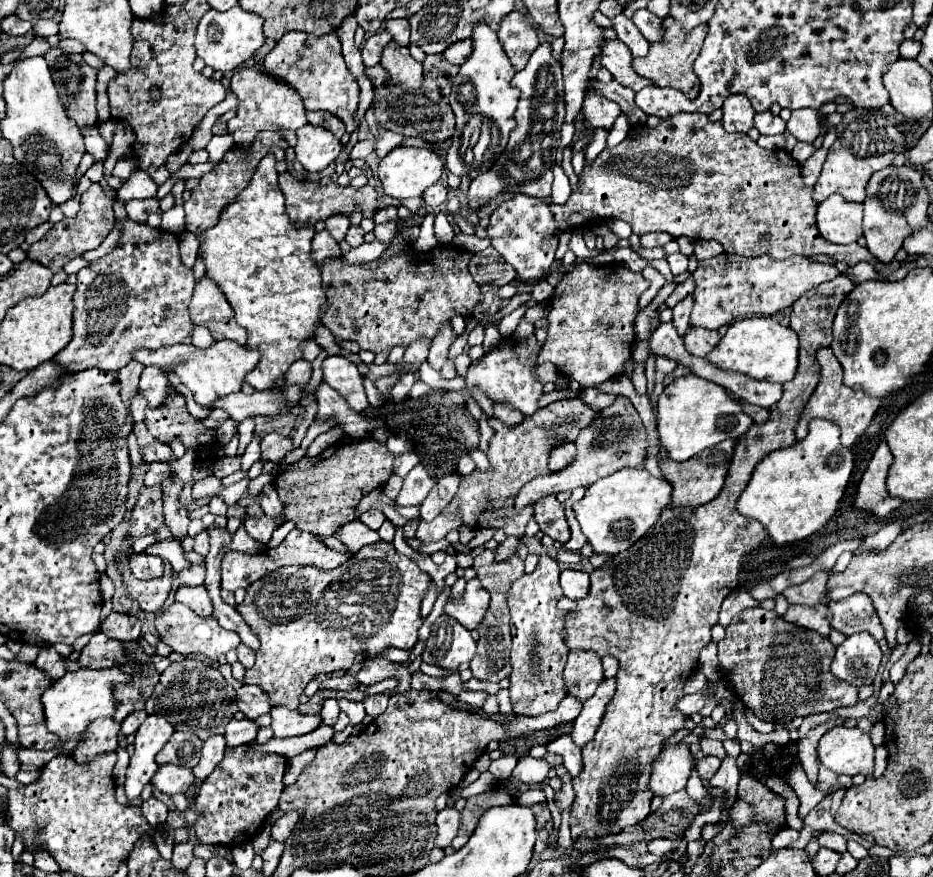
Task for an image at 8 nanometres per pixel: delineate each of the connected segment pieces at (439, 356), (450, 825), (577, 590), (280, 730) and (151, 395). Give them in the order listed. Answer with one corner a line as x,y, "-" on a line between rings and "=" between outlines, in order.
446,325
442,331
440,331
440,335
432,341
432,347
430,347
430,353
428,353
428,363
430,363
430,367
434,367
434,369
440,369
442,365
444,365
444,361
446,361
446,355
448,355
448,347
452,345
452,327
450,325
=
448,805
444,811
438,813
436,825
438,825
436,847
448,847
452,843
452,839
456,837
456,833
458,833
458,827
460,827
460,811
456,807
=
564,569
560,575
560,585
564,589
564,595
572,601
578,601
582,597
588,595
590,589
590,577
588,573
582,571
572,571
572,569
=
272,707
272,729
274,737
298,737
314,731
322,725
322,717
316,715
304,715
298,709
290,711
284,707
=
144,367
140,377
140,393
148,399
150,407
158,407
168,397
166,373
156,367

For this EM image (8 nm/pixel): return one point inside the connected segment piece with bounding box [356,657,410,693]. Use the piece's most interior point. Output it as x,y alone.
374,670

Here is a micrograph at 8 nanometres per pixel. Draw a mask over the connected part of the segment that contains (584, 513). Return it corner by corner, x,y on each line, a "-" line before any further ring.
646,469
616,471
586,489
586,495
572,505
584,535
596,553
622,553
630,549
658,521
660,513
670,505
672,485
666,479
652,477

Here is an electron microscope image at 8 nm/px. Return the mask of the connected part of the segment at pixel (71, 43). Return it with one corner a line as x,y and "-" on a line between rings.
73,39
60,40
58,47
63,51
66,51
66,53
83,53
86,51
86,48
81,42

